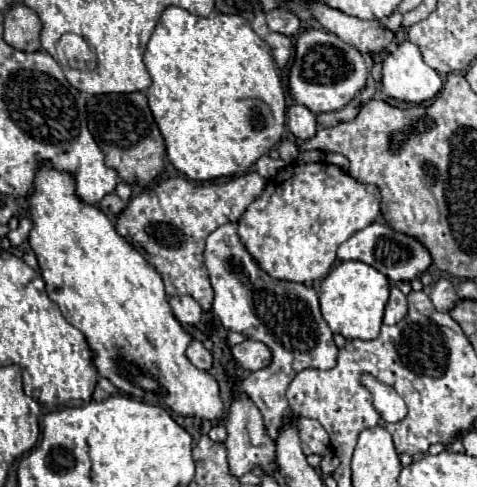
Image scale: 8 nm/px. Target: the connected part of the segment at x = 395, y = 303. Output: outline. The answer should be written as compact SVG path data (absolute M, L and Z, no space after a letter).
M394 286L390 288L390 300L384 312L384 324L396 324L406 316L406 296Z

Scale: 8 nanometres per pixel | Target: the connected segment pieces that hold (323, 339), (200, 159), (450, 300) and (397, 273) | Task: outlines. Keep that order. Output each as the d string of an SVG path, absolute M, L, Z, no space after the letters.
M228 222L214 230L206 240L206 268L214 288L212 310L218 314L222 326L230 332L240 332L250 340L262 342L272 352L272 366L266 366L254 374L244 376L232 388L232 398L246 394L262 412L266 434L276 442L284 420L290 418L292 426L300 434L300 444L306 456L324 456L330 448L328 432L318 420L294 418L286 402L286 388L294 376L306 368L330 370L336 364L338 348L332 338L332 330L320 314L318 294L310 284L298 284L288 280L276 280L268 276L256 260L250 256L246 246L238 238L238 224Z
M168 6L148 40L144 64L152 76L146 96L160 134L164 136L166 156L172 166L190 180L204 182L246 172L280 142L286 120L284 90L270 56L270 46L254 34L242 16L212 14L202 18L184 8Z
M440 278L440 280L432 286L430 300L432 300L432 304L434 304L434 308L436 308L438 312L450 312L460 298L458 298L458 294L456 294L456 290L454 290L454 284L452 284L448 278Z
M374 222L368 228L356 232L352 238L348 238L344 244L340 244L336 256L338 256L338 260L366 262L366 264L370 264L372 268L376 268L378 272L382 272L386 278L390 278L394 282L412 280L432 264L432 258L430 258L428 250L416 238L400 234L400 232L392 230L390 226L378 224L378 222Z

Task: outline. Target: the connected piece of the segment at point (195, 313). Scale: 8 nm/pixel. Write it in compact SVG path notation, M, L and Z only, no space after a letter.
M174 296L174 298L170 298L170 308L172 308L174 318L180 324L194 326L194 324L200 322L202 310L200 310L198 302L192 296Z

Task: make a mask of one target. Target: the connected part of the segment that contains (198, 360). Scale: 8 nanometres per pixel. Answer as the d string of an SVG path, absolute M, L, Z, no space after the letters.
M192 340L188 350L186 350L186 358L198 368L198 370L210 370L212 368L212 354L202 346L202 342Z

